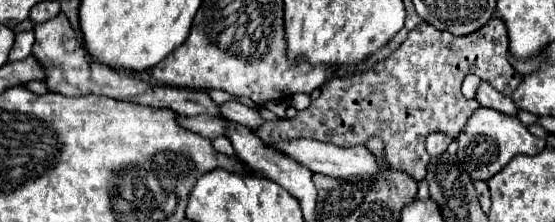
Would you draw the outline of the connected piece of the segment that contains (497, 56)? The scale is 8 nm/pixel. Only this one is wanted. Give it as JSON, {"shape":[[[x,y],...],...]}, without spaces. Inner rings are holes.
{"shape":[[[501,19],[489,21],[485,27],[479,31],[467,35],[467,37],[455,37],[445,31],[437,31],[429,23],[419,23],[395,49],[387,59],[379,61],[367,71],[361,71],[357,75],[347,75],[347,77],[333,77],[329,79],[323,89],[321,97],[311,101],[311,105],[305,111],[299,111],[293,119],[279,119],[279,121],[265,121],[255,133],[265,141],[265,143],[275,143],[275,141],[289,141],[289,139],[319,139],[327,141],[339,147],[353,147],[353,145],[365,145],[365,141],[373,135],[379,135],[385,141],[385,159],[389,165],[409,173],[417,181],[425,177],[425,169],[429,163],[427,151],[425,151],[425,139],[431,131],[445,131],[451,137],[457,137],[461,127],[465,125],[467,117],[471,117],[473,109],[477,107],[475,101],[469,101],[461,93],[461,83],[467,75],[477,75],[483,81],[489,81],[497,91],[503,95],[511,95],[515,87],[519,85],[521,75],[515,73],[515,69],[507,61],[507,49],[509,49],[509,39],[507,39],[507,27]]]}

